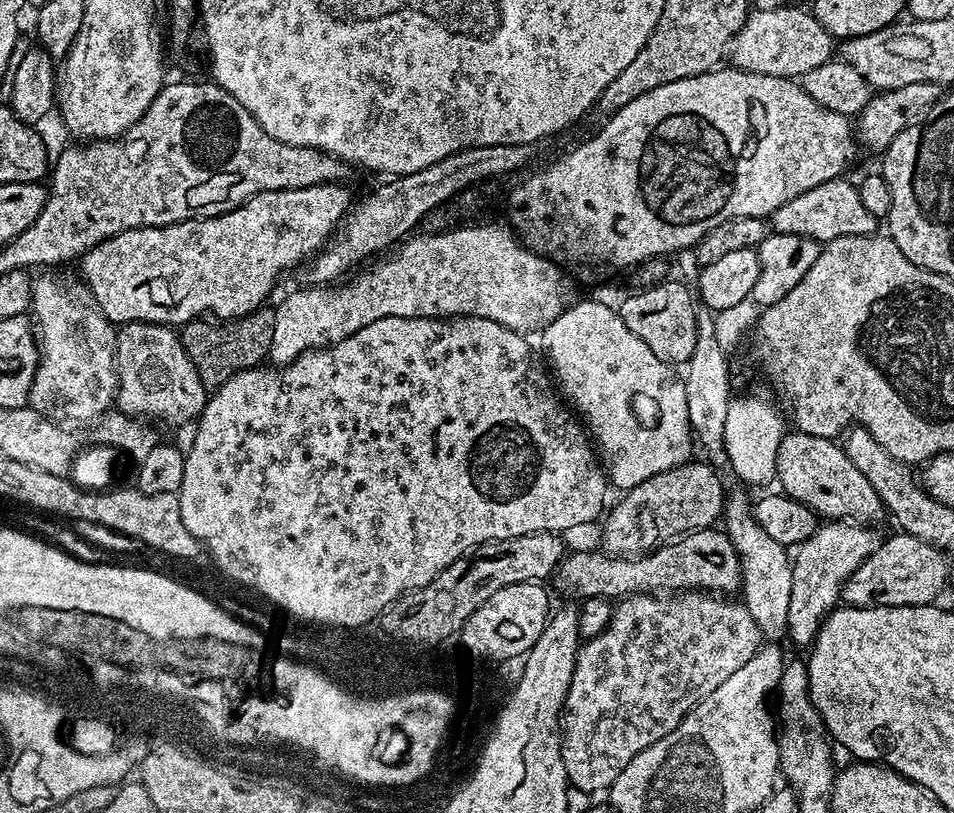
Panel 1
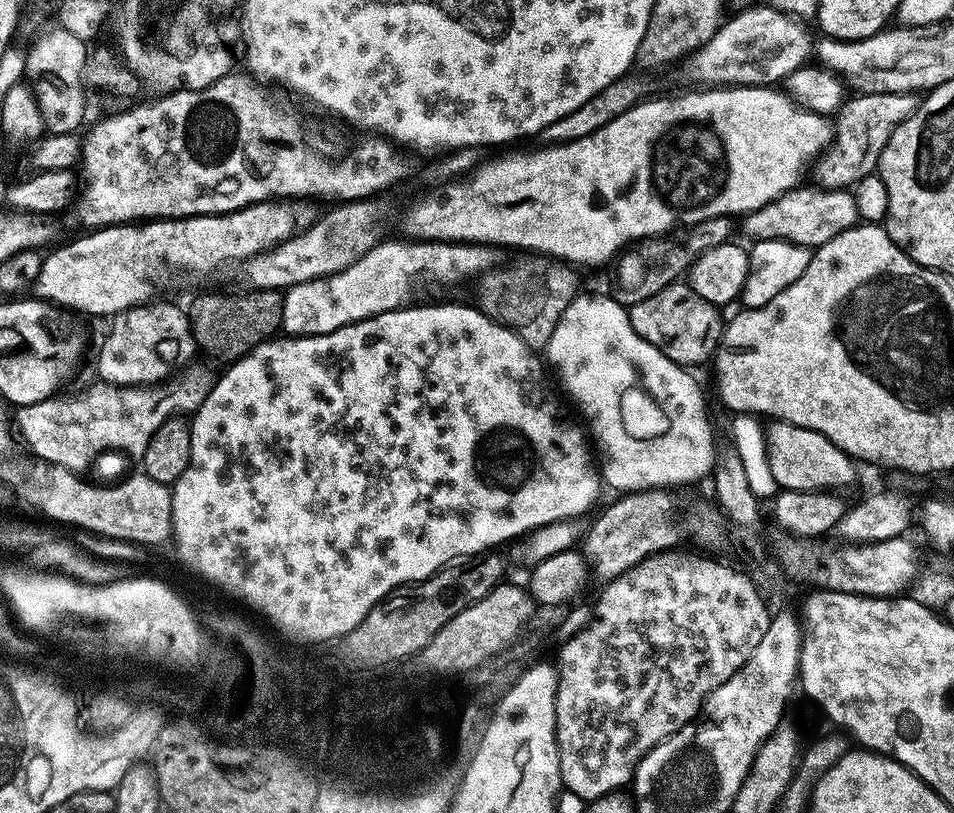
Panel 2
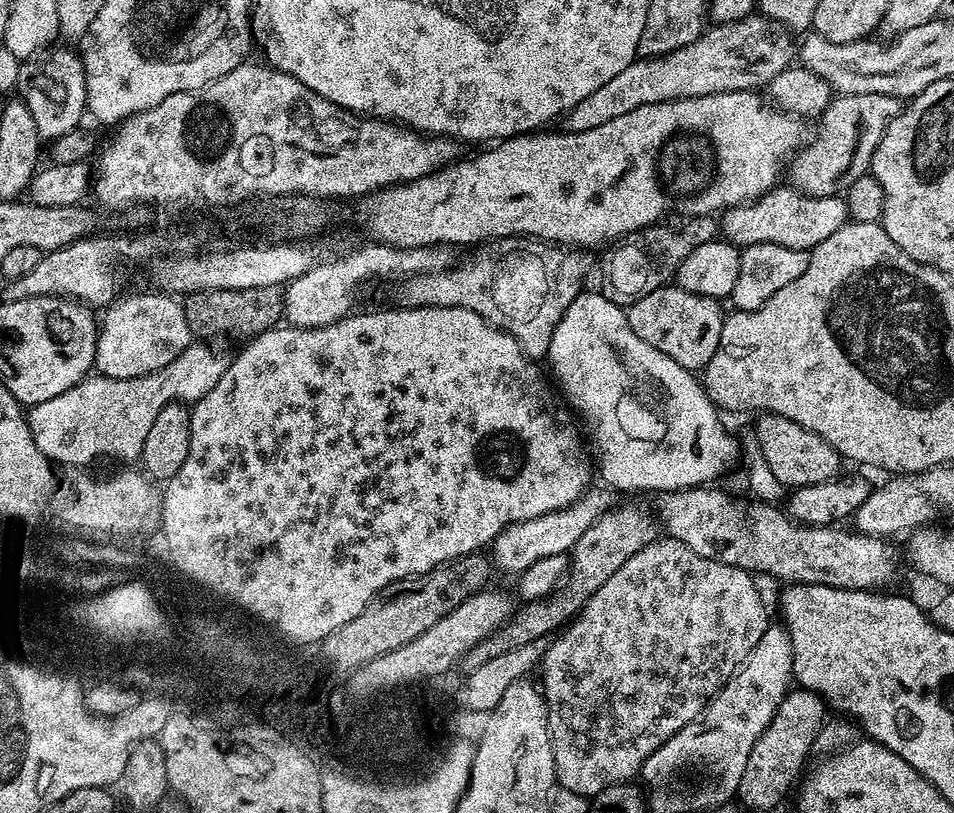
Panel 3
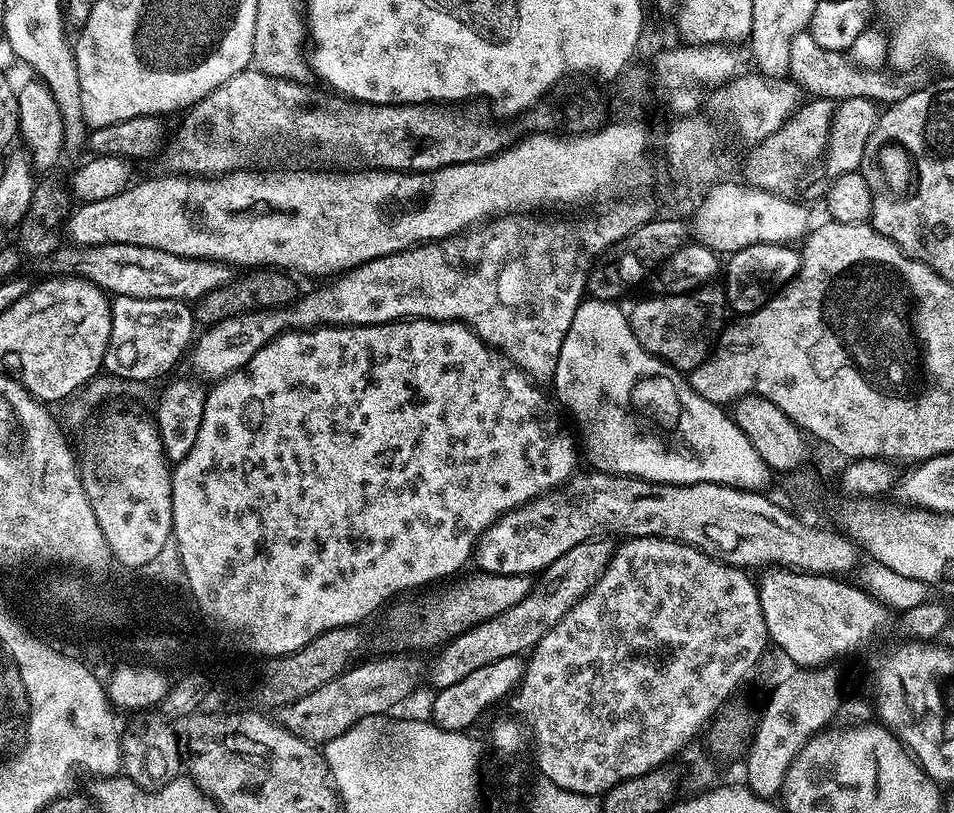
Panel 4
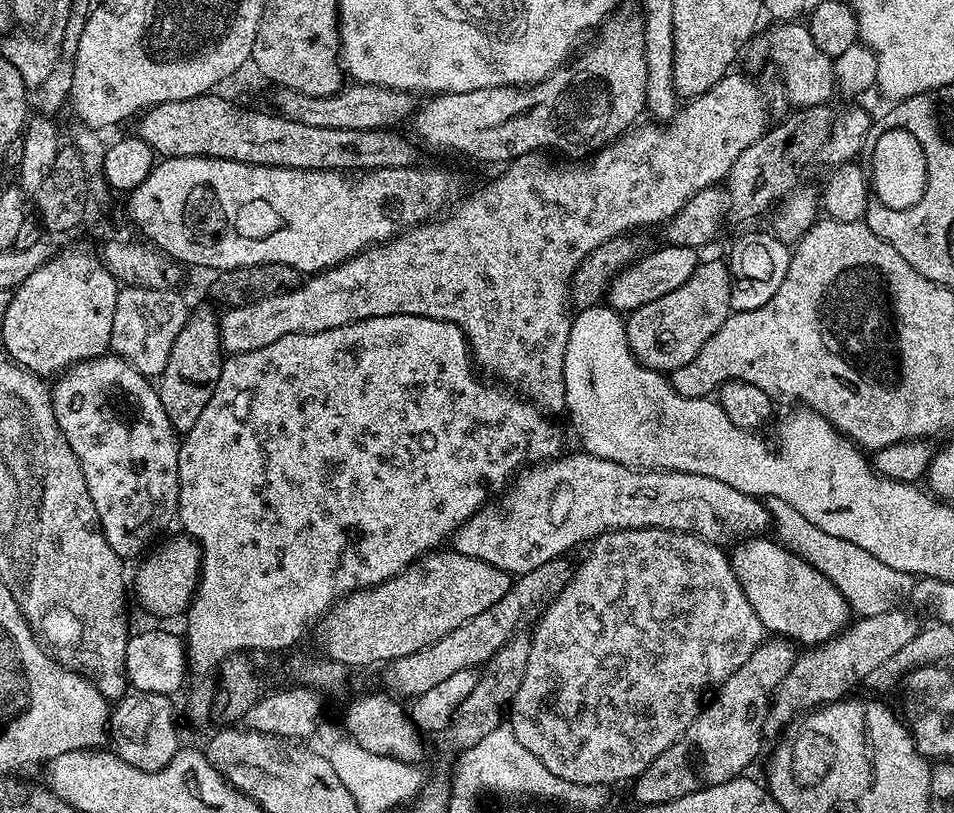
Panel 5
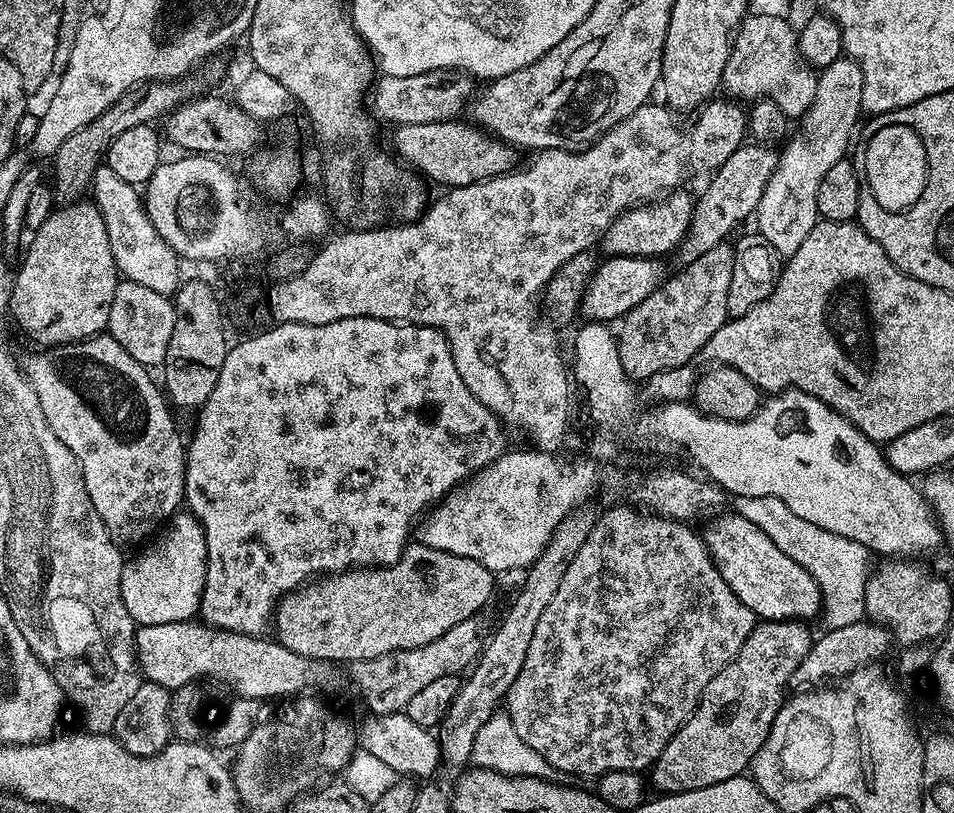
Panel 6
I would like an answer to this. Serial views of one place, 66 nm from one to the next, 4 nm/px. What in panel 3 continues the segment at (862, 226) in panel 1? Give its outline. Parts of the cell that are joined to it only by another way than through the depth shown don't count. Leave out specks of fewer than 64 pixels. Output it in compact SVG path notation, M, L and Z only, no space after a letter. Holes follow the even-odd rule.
M777 186L757 200L724 209L718 220L718 228L729 244L777 244L802 252L817 248L830 234L834 234L834 230L849 223L849 220L843 195L807 196L797 188Z

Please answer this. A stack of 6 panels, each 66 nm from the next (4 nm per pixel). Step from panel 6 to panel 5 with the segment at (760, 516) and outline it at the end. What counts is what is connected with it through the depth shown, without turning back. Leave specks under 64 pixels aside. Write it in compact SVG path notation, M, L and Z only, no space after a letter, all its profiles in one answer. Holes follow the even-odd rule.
M769 497L766 507L774 532L776 528L779 543L827 577L829 583L835 585L837 592L842 594L847 607L856 612L854 614L857 617L891 612L905 603L904 600L911 599L916 581L914 576L886 566L884 562L878 561L878 558L852 542L826 534L825 531L807 522L806 518L782 499Z

